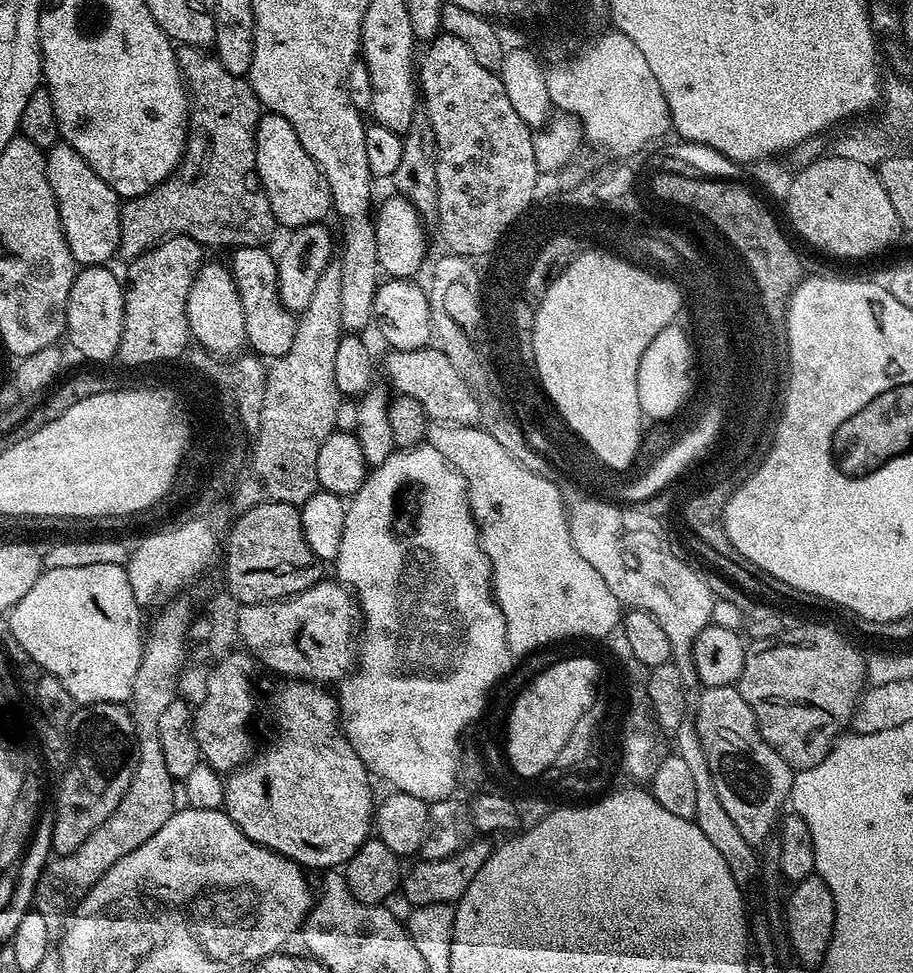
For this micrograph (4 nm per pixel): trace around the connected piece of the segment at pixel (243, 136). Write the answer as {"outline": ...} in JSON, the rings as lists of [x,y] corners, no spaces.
{"outline":[[[182,44],[176,48],[176,61],[190,97],[188,109],[188,140],[184,144],[184,157],[172,173],[156,188],[146,194],[123,201],[120,209],[119,259],[131,262],[143,252],[168,237],[189,236],[201,246],[212,248],[259,248],[267,245],[272,231],[278,228],[270,202],[266,198],[260,175],[256,173],[256,137],[254,130],[262,115],[262,105],[252,85],[238,74],[230,74],[211,51],[195,44]]]}

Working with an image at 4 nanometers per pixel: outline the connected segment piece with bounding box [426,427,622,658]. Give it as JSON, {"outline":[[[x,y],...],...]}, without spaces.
{"outline":[[[436,427],[428,429],[426,440],[427,443],[434,446],[434,450],[438,450],[438,454],[442,454],[442,458],[449,460],[459,470],[466,482],[468,505],[472,507],[472,516],[476,520],[476,527],[480,530],[480,545],[484,548],[488,561],[492,563],[492,591],[495,595],[496,603],[500,605],[504,615],[508,649],[512,651],[513,657],[524,658],[529,653],[535,653],[537,650],[550,645],[553,641],[558,641],[564,637],[584,638],[584,636],[598,636],[598,638],[604,638],[615,633],[615,628],[617,631],[622,620],[621,602],[618,598],[614,598],[614,594],[610,594],[610,586],[606,586],[606,582],[602,582],[602,574],[598,574],[598,570],[594,570],[594,566],[590,566],[590,562],[586,562],[586,558],[582,558],[582,554],[578,554],[578,550],[574,550],[572,532],[568,528],[566,496],[563,496],[551,484],[551,479],[548,476],[539,476],[537,472],[526,470],[526,466],[522,466],[522,462],[515,460],[510,454],[510,450],[504,449],[499,442],[492,440],[490,432],[485,432],[481,435],[480,432],[464,431],[464,429],[460,428]]]}

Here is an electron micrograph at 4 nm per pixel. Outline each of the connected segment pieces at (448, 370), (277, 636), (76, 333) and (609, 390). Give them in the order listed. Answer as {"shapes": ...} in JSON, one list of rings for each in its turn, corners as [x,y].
{"shapes":[[[[429,346],[401,352],[392,350],[387,354],[384,372],[399,395],[418,398],[418,402],[422,402],[422,410],[426,410],[428,416],[445,417],[447,421],[471,419],[473,403],[470,392],[473,385],[464,381],[465,373],[456,368],[454,362],[450,362],[450,358],[446,358],[439,348]]],[[[322,578],[314,586],[285,599],[270,600],[266,604],[245,604],[237,609],[236,632],[245,645],[240,644],[259,663],[261,660],[266,667],[284,676],[282,678],[310,680],[321,686],[332,686],[332,683],[335,685],[343,681],[353,671],[358,656],[358,648],[354,643],[358,632],[358,605],[351,591],[335,579]]],[[[103,264],[84,266],[79,269],[70,286],[70,298],[66,302],[66,340],[69,340],[88,360],[108,360],[117,355],[122,342],[122,322],[124,321],[124,284],[111,272],[111,267]]],[[[584,250],[572,261],[569,268],[564,269],[559,276],[553,280],[546,294],[542,298],[541,305],[535,313],[533,330],[536,331],[536,357],[538,358],[538,371],[544,372],[544,384],[552,391],[554,402],[560,404],[569,419],[577,424],[584,432],[584,436],[590,437],[594,452],[599,452],[601,464],[614,462],[625,462],[628,464],[628,456],[632,456],[632,448],[636,448],[636,355],[640,348],[648,343],[648,336],[656,332],[660,320],[668,317],[668,309],[674,304],[674,294],[668,284],[660,284],[660,275],[631,259],[620,254],[613,254],[608,250]]]]}

